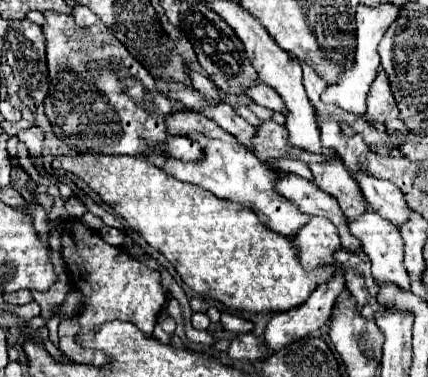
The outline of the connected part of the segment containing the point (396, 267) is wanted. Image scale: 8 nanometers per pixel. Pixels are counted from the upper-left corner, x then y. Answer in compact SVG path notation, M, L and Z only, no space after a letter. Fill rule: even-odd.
M368 209L360 219L356 221L348 221L350 225L350 231L354 237L358 237L364 245L364 253L370 257L370 263L372 263L372 277L378 285L384 285L384 283L392 283L400 289L410 289L410 279L408 279L408 273L404 269L404 241L400 237L400 231L388 223L386 219L382 219L376 211Z

